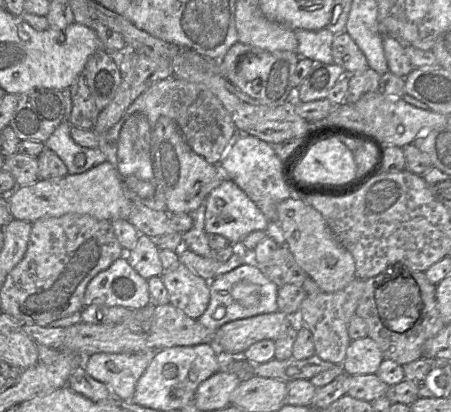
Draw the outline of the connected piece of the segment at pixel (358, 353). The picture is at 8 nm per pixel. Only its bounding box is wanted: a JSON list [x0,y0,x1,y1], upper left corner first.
[341,336,384,376]

